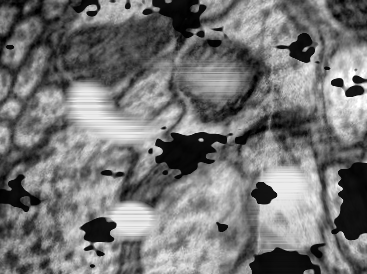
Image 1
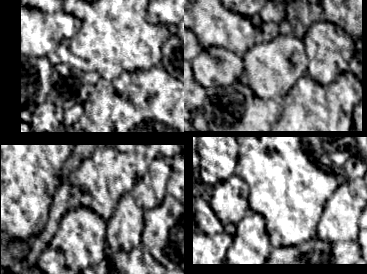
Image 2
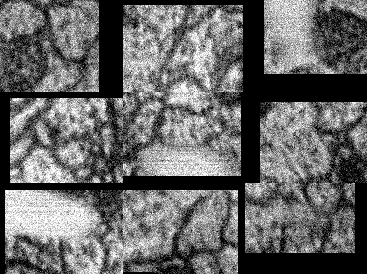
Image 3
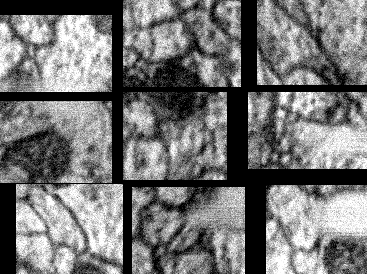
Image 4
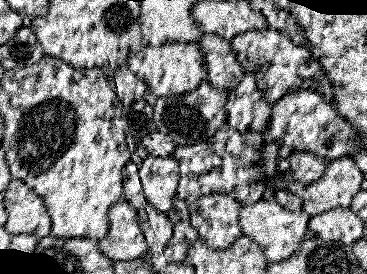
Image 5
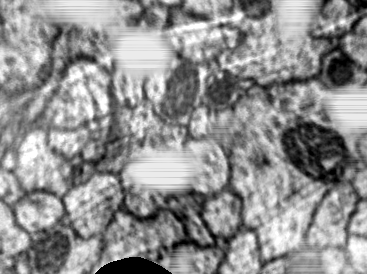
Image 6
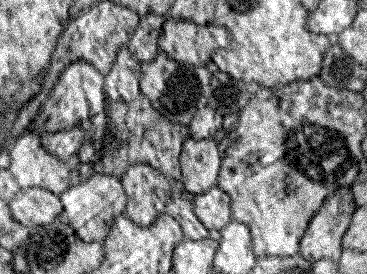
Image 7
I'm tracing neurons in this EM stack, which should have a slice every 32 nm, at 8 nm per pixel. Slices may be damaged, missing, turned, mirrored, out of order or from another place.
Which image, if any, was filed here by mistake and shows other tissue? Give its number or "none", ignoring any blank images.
1

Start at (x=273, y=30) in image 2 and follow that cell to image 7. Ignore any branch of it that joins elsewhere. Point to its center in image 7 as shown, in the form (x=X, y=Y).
(x=84, y=171)

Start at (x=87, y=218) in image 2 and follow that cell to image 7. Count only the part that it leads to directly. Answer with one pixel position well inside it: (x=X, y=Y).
(x=67, y=107)

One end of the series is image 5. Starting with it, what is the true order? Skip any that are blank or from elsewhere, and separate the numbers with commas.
5, 3, 4, 7, 6, 2

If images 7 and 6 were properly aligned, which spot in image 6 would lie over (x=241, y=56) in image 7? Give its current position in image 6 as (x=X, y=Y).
(x=244, y=57)

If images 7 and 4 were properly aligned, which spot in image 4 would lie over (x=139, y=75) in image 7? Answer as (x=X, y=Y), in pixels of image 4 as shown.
(x=225, y=71)

